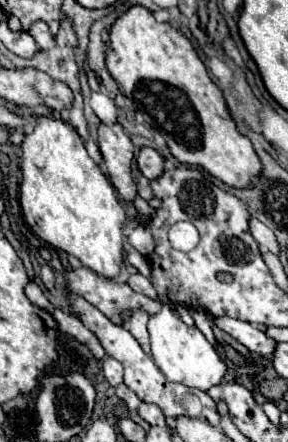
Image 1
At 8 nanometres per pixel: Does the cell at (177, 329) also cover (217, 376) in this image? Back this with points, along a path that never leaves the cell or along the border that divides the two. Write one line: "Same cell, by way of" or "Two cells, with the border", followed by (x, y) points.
Same cell, by way of (174, 339)

